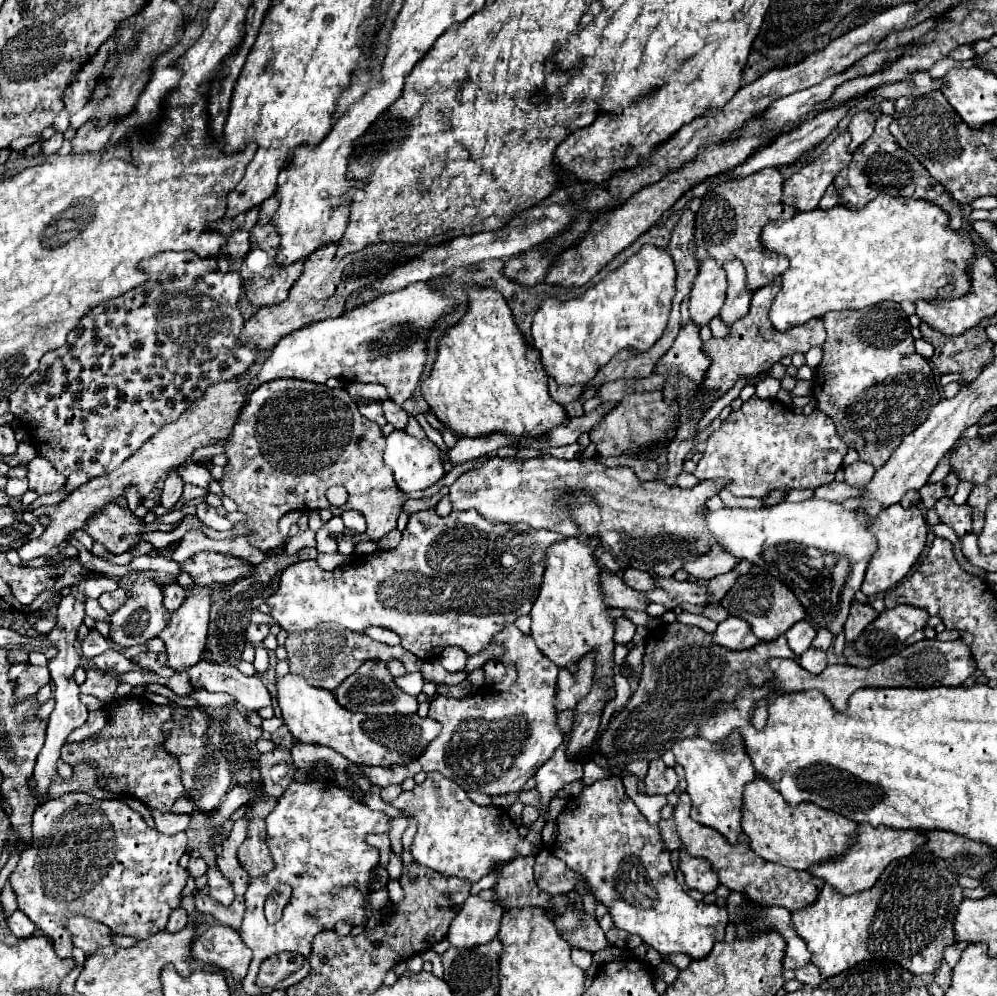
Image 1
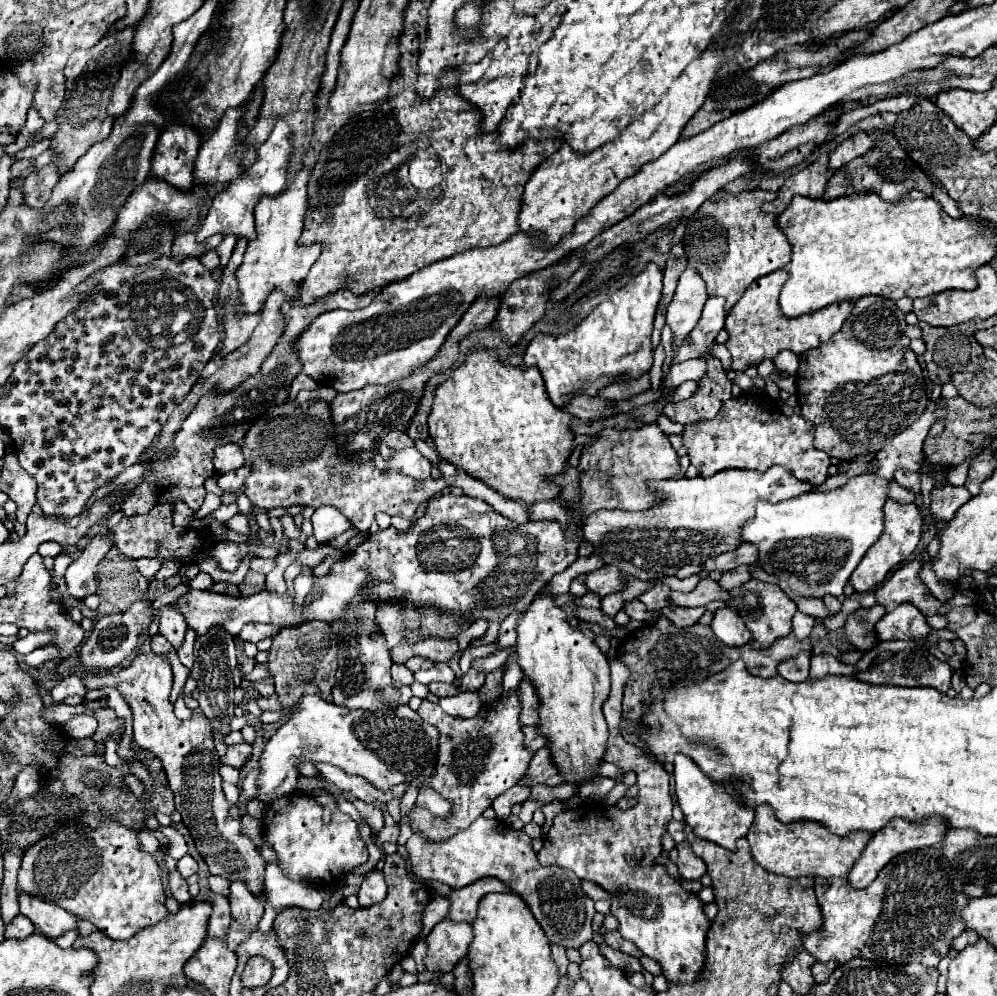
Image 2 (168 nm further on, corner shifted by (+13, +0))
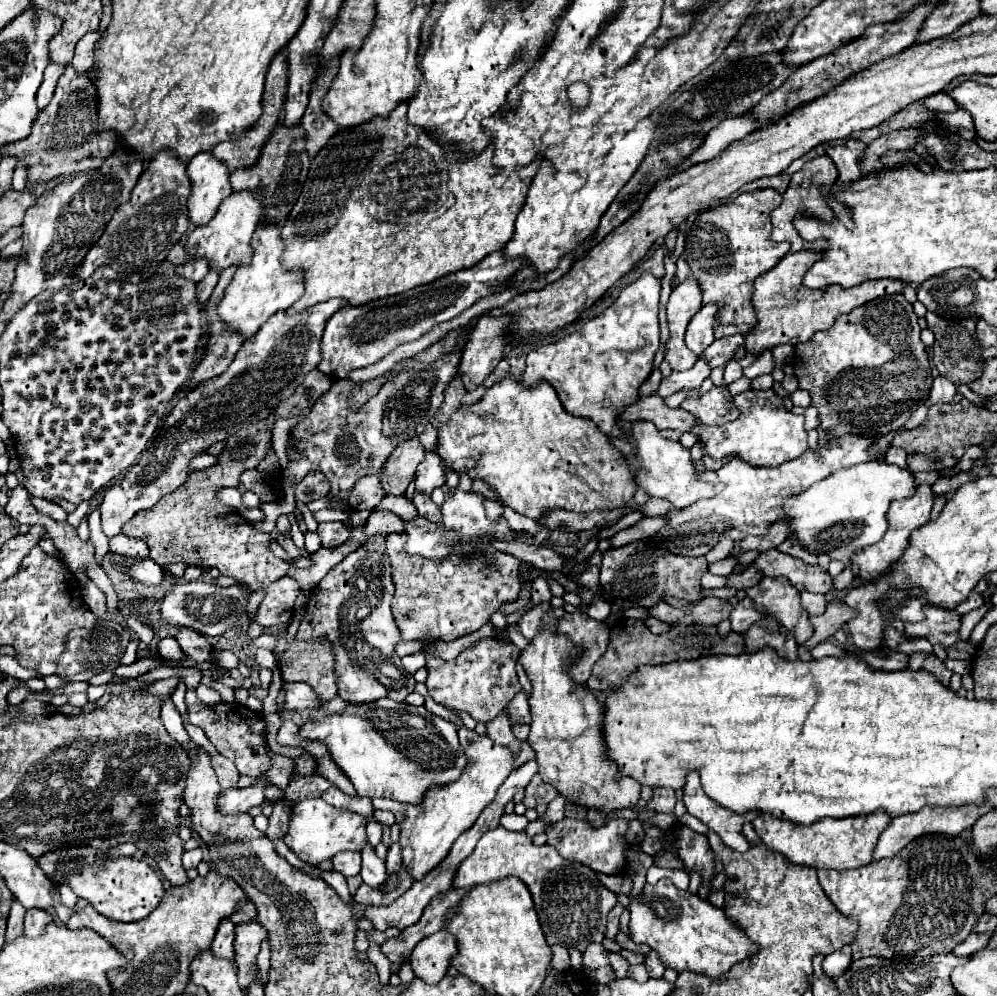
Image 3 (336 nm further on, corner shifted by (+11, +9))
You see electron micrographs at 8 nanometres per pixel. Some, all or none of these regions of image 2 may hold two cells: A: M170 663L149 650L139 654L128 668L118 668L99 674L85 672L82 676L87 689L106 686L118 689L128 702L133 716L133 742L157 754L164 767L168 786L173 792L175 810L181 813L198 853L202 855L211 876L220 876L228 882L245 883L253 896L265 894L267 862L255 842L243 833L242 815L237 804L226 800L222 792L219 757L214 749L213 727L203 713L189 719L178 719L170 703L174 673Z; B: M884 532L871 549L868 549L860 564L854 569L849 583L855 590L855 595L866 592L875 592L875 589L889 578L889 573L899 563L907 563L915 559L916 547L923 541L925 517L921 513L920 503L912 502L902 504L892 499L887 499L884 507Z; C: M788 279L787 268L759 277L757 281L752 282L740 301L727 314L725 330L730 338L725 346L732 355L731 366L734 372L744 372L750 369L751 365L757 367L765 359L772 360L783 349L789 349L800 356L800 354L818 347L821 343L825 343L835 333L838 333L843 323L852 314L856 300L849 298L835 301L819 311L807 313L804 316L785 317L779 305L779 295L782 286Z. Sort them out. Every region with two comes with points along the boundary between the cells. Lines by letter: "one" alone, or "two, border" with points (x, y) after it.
A: one
B: one
C: one

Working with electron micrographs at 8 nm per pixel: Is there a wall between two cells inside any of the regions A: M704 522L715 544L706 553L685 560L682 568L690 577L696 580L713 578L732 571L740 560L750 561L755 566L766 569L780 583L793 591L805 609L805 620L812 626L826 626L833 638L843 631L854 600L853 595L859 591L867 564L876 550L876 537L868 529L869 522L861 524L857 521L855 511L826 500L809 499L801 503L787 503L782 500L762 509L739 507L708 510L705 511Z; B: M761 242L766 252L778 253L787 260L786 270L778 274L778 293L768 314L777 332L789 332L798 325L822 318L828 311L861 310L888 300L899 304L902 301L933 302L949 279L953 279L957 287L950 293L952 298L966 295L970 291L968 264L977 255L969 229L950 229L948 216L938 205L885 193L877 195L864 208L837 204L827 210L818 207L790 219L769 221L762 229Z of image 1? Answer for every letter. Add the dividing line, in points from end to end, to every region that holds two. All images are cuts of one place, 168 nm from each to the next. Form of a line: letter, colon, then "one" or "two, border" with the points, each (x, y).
A: two, border (715, 542), (723, 551), (735, 556), (739, 560)
B: one

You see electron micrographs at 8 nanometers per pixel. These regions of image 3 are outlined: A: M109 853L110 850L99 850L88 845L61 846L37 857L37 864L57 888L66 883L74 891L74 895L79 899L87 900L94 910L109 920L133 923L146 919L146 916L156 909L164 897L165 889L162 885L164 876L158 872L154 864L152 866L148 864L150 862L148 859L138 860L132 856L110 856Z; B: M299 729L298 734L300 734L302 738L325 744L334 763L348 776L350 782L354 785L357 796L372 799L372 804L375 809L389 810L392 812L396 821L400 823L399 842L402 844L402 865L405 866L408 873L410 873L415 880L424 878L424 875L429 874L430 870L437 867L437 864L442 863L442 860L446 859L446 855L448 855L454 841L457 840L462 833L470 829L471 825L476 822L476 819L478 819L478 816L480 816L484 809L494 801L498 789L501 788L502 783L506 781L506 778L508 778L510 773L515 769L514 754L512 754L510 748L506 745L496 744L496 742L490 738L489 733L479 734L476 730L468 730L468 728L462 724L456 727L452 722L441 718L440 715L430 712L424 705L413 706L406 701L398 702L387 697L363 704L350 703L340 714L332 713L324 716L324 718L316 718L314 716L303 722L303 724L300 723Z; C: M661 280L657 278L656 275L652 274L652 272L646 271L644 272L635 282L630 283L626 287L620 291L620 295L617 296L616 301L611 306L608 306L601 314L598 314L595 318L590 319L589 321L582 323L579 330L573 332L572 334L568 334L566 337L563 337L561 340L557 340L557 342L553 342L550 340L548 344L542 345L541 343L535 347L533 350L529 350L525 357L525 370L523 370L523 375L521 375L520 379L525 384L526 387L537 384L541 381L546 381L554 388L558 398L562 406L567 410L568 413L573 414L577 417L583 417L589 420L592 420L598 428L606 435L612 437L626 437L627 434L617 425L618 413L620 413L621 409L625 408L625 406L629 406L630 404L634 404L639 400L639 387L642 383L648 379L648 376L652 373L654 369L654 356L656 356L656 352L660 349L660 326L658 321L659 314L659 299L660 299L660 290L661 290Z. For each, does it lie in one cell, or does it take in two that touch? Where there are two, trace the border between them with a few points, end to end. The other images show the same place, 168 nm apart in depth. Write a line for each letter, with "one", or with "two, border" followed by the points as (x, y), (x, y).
A: one
B: two, border (457, 727), (466, 763), (455, 779), (430, 785), (416, 802), (381, 796), (372, 799)
C: one

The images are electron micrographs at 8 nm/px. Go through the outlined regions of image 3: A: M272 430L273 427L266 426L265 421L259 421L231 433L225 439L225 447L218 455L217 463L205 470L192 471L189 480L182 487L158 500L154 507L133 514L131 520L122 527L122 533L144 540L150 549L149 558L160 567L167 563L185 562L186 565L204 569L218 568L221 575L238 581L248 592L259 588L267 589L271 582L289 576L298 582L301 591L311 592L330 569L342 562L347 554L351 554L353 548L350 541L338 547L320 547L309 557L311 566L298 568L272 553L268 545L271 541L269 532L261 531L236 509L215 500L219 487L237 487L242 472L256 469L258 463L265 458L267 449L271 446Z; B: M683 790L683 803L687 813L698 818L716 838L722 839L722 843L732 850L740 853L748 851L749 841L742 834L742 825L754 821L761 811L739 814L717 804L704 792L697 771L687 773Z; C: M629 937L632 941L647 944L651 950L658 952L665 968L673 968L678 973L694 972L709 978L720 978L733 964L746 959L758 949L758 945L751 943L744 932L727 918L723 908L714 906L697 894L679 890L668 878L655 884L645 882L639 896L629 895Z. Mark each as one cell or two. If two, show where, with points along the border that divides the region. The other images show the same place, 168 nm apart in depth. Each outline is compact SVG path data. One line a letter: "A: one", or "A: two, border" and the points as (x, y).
A: one
B: one
C: one

